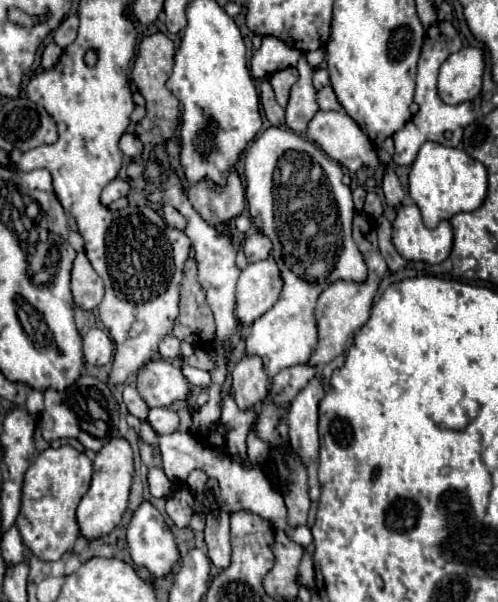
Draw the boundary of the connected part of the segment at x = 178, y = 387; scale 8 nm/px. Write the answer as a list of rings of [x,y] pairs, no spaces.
[[[160,359],[148,361],[136,375],[140,397],[148,407],[168,407],[174,401],[186,401],[190,385],[178,365]]]

